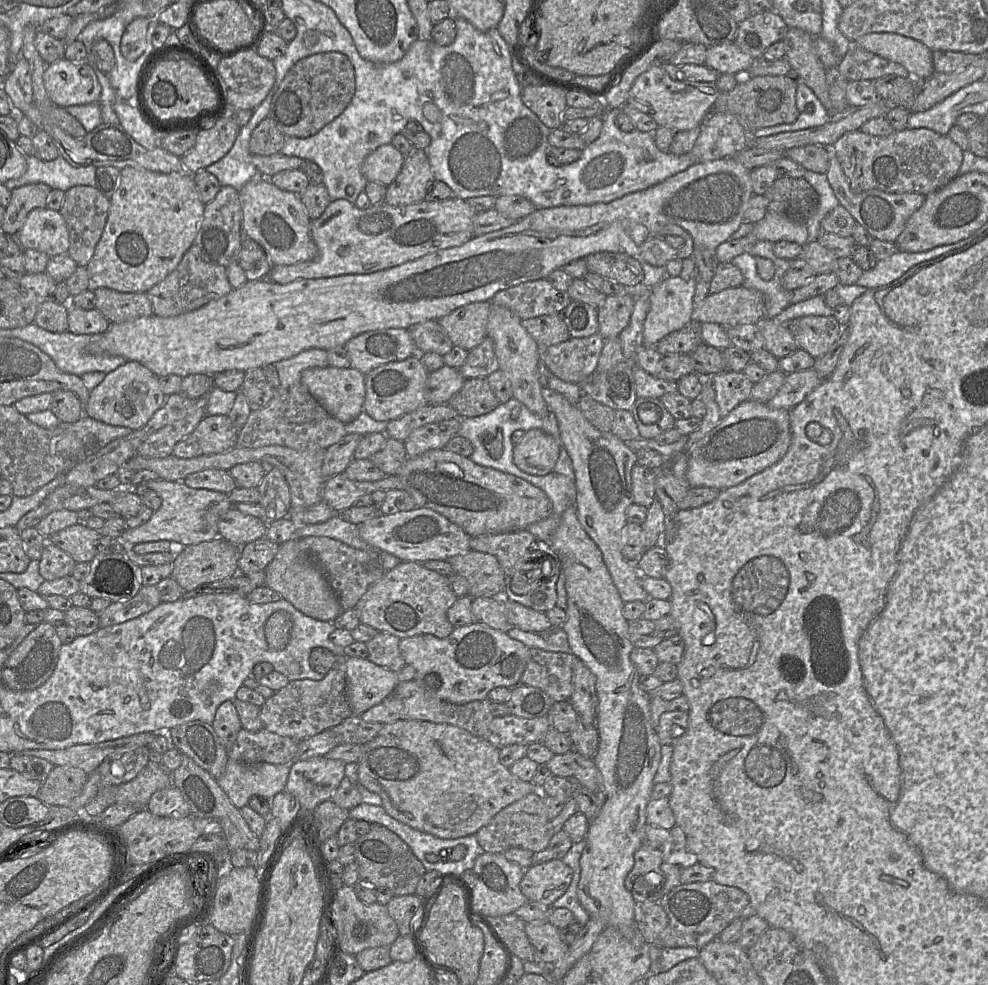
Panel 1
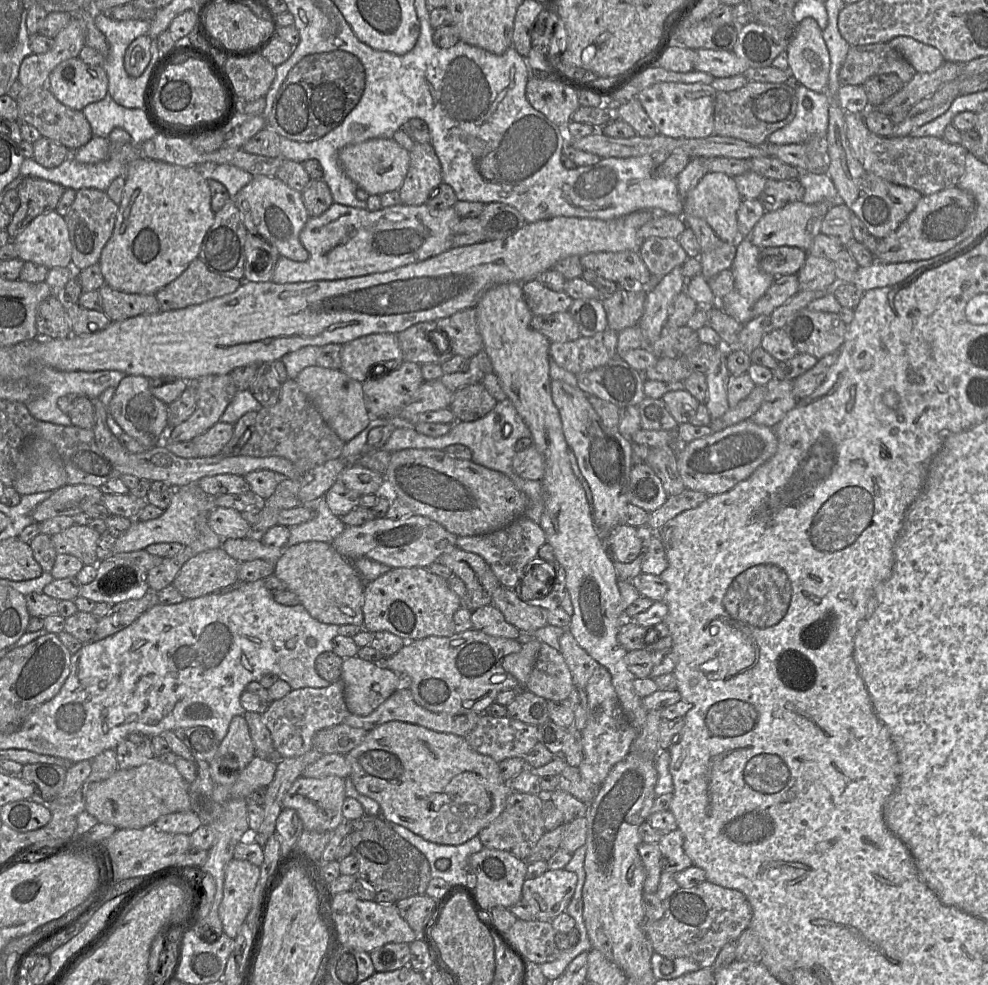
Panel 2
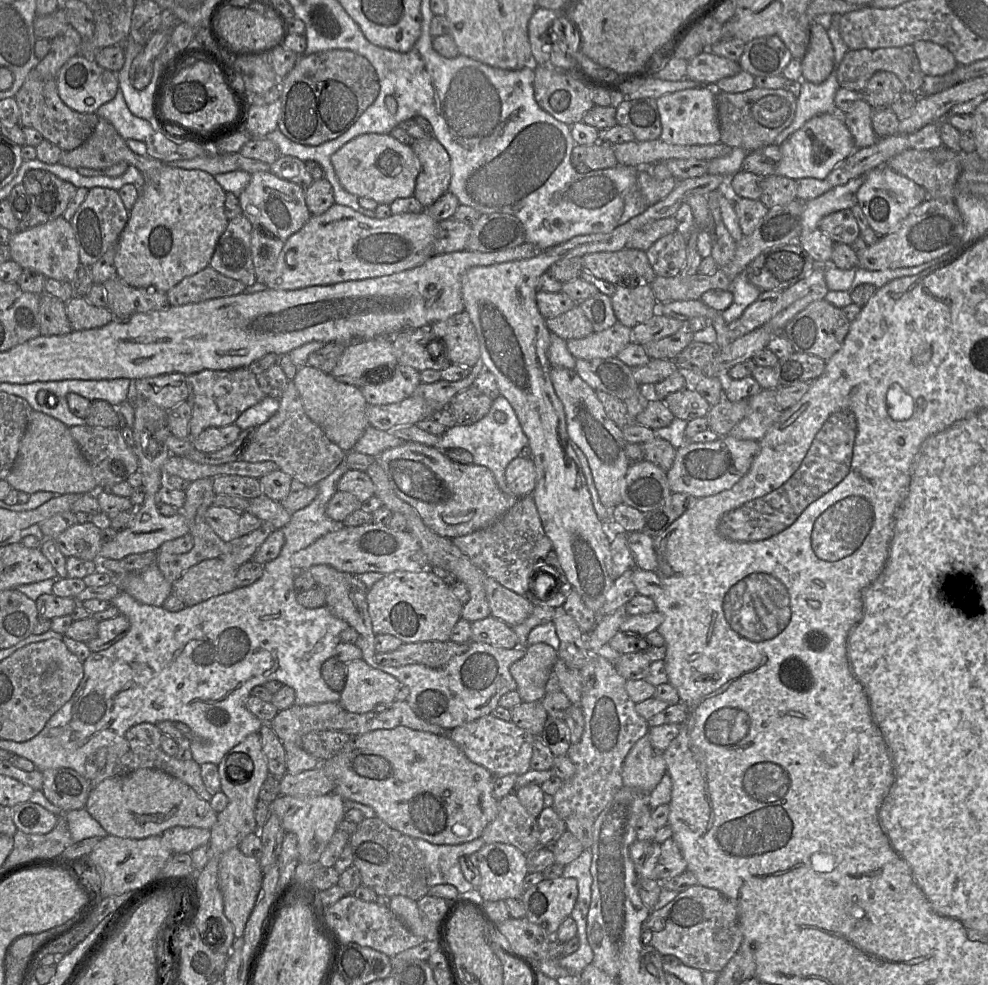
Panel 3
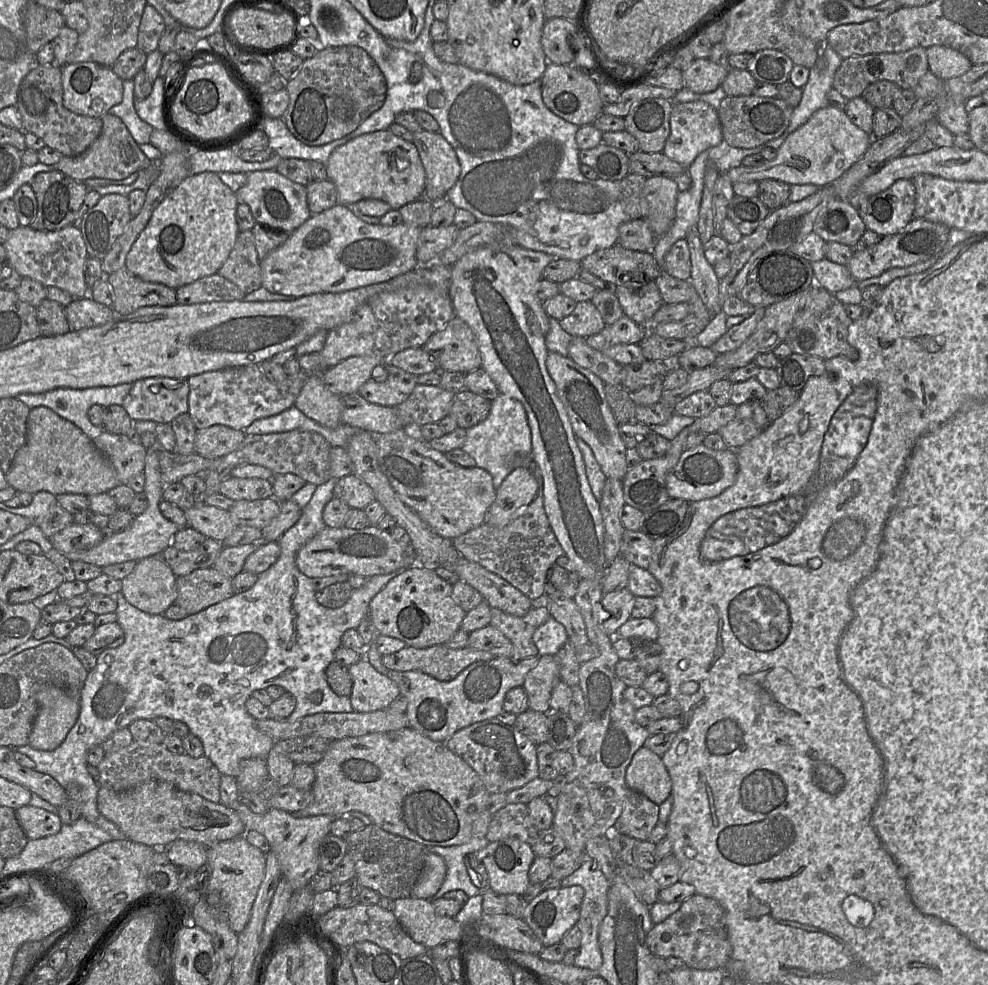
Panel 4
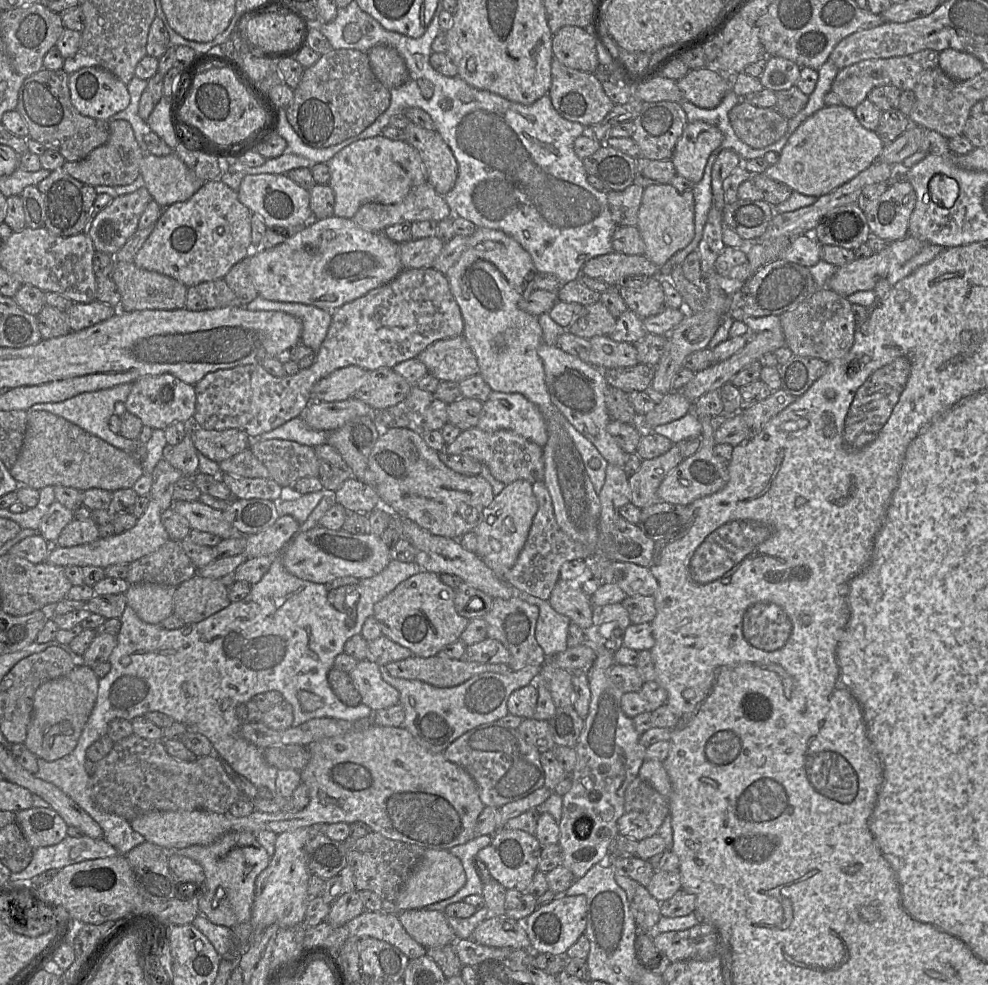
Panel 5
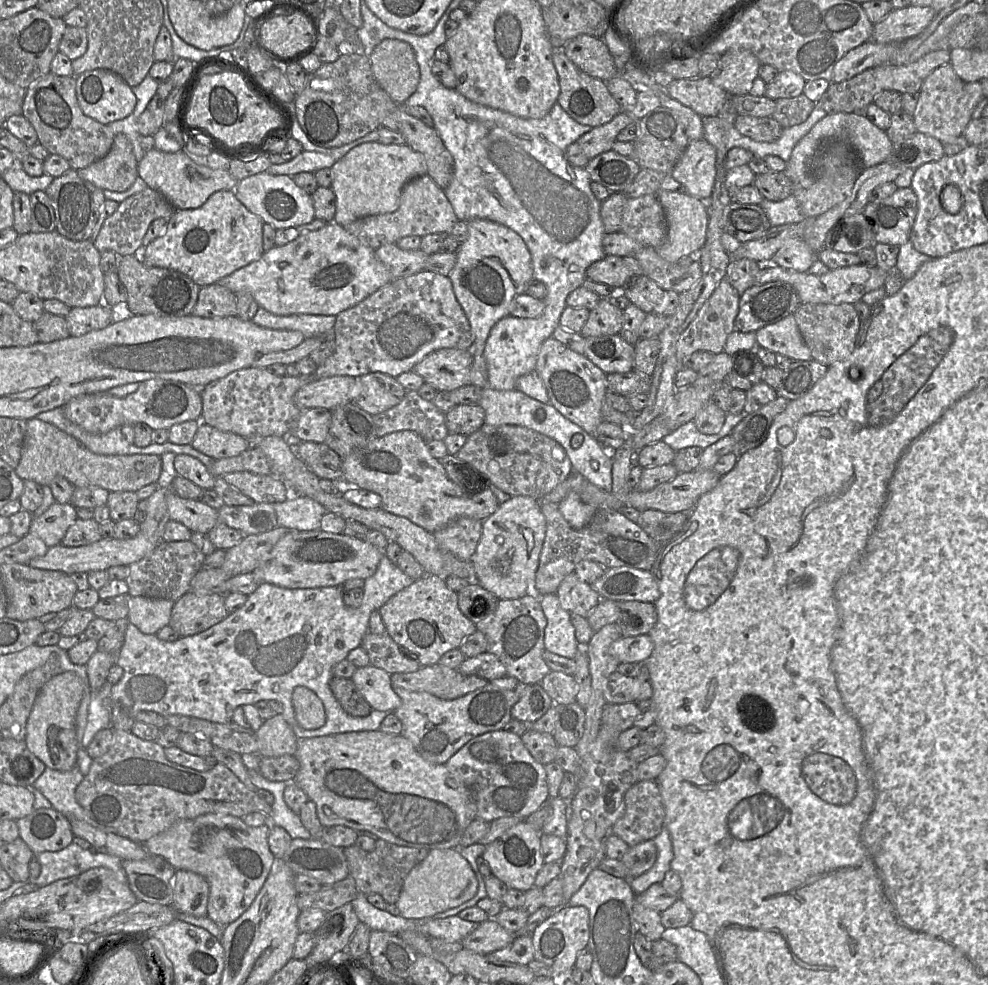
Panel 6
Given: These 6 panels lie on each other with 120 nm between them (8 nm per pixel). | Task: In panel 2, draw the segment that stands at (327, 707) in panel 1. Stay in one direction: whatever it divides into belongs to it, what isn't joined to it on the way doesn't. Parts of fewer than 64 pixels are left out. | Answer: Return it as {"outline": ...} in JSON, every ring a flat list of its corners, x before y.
{"outline":[[340,679,324,688,292,689,284,697,271,701,261,716,271,733,275,750,279,756,292,758,313,749,314,735,324,728,341,724,348,714,344,699,344,684]]}

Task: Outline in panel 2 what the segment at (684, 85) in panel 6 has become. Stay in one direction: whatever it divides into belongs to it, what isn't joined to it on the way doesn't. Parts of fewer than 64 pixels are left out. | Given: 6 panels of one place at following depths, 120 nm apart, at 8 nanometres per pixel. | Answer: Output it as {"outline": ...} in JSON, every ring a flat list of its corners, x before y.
{"outline":[[698,49,694,70,712,75,714,78,727,78,744,74,748,65,734,51]]}

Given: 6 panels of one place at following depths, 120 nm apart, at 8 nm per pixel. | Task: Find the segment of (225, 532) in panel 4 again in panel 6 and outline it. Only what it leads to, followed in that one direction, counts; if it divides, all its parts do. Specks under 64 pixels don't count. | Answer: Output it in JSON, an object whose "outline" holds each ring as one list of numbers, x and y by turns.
{"outline":[[168,490,166,504,170,520,182,523,192,533,208,534,219,524,218,510,199,499,185,499]]}

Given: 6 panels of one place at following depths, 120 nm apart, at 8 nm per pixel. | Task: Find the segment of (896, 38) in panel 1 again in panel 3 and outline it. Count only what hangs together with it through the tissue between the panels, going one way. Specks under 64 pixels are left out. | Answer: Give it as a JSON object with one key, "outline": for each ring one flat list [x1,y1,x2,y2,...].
{"outline":[[917,41,912,46,926,76,942,76,958,66,954,55,944,46,931,41]]}

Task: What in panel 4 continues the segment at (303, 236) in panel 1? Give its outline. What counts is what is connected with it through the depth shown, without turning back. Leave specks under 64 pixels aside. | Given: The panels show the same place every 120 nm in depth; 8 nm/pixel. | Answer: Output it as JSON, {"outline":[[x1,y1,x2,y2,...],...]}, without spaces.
{"outline":[[276,170,249,173,246,183,235,194,239,202,249,206,256,222,270,229,292,233,312,215,307,204,306,187,291,181]]}

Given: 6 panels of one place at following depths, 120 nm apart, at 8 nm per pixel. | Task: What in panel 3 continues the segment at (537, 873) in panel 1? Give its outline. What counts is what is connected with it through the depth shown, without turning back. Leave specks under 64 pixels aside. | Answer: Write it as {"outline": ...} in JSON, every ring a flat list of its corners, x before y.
{"outline":[[562,876,555,879,543,879,538,884,526,889,521,896,521,901,526,910,525,918,541,926,550,936,555,936,560,924,570,917,577,897,577,880]]}

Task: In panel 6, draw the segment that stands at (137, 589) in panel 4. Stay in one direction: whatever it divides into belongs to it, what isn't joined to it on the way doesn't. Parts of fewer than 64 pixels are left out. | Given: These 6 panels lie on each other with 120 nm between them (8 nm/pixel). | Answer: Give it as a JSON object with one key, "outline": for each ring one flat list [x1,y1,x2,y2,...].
{"outline":[[130,596,129,622,144,634,156,634,170,622,174,601]]}

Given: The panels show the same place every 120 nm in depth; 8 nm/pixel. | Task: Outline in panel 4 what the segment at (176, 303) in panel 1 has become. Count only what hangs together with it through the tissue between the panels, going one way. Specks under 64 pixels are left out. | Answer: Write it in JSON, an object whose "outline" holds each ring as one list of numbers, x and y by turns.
{"outline":[[218,273,200,278,176,289,177,304,190,305,216,301,240,301,245,293]]}

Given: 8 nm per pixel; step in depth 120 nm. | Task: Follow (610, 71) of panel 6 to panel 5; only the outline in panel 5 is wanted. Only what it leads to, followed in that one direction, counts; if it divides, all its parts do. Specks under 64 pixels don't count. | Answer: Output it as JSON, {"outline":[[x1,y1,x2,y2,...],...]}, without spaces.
{"outline":[[564,26,552,36,553,57,567,67,594,73,599,66,597,42,600,37,593,29]]}

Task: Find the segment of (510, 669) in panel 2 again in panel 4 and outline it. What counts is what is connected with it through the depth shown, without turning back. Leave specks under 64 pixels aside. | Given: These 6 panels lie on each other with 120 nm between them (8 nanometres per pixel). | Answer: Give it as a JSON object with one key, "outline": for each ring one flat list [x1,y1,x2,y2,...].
{"outline":[[539,656,537,665,527,673,522,685,528,696,528,708,548,714,552,690,559,680,556,656]]}

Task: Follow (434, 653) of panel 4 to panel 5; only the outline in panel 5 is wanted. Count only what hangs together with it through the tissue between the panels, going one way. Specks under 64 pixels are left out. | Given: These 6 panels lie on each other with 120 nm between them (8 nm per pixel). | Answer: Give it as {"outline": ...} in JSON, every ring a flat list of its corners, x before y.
{"outline":[[442,652,429,657,411,655,384,666,392,676,417,679,438,687,457,686,484,672,508,674,512,670,508,664,455,659]]}

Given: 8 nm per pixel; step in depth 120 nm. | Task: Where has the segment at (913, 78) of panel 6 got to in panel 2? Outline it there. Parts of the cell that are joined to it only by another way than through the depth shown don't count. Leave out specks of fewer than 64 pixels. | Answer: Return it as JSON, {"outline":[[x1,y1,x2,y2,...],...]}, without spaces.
{"outline":[[876,43,851,46,838,78,841,85,863,85,874,75,896,74,906,84,916,73,898,51,887,43]]}

